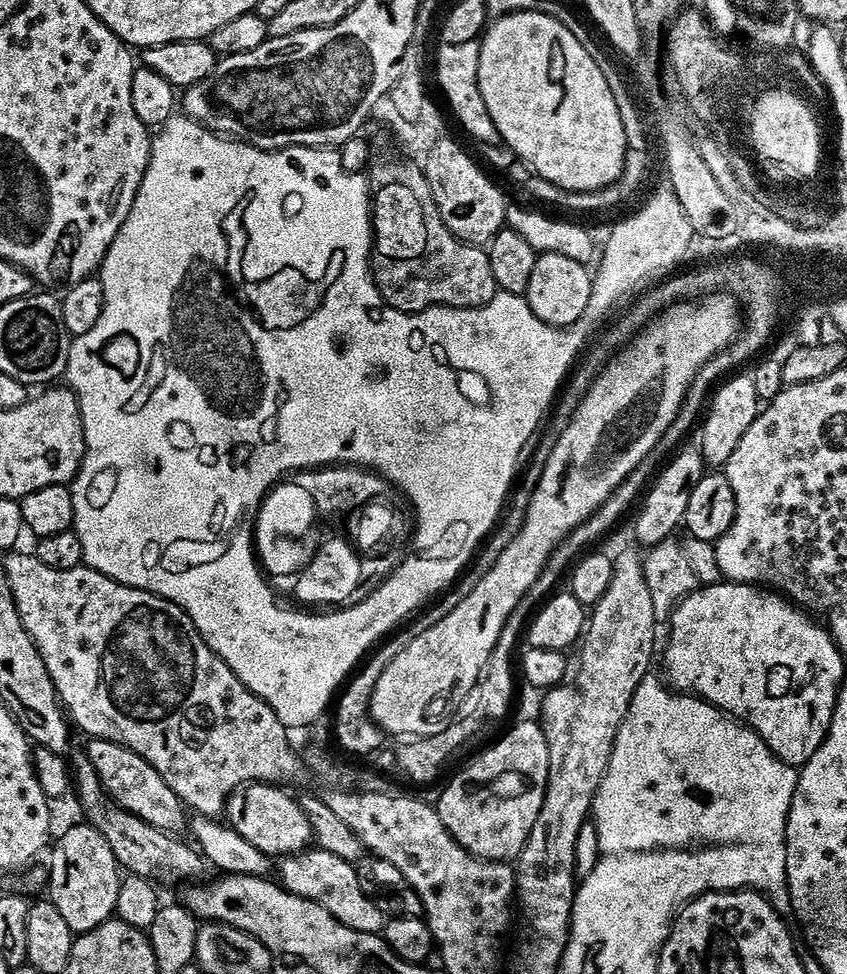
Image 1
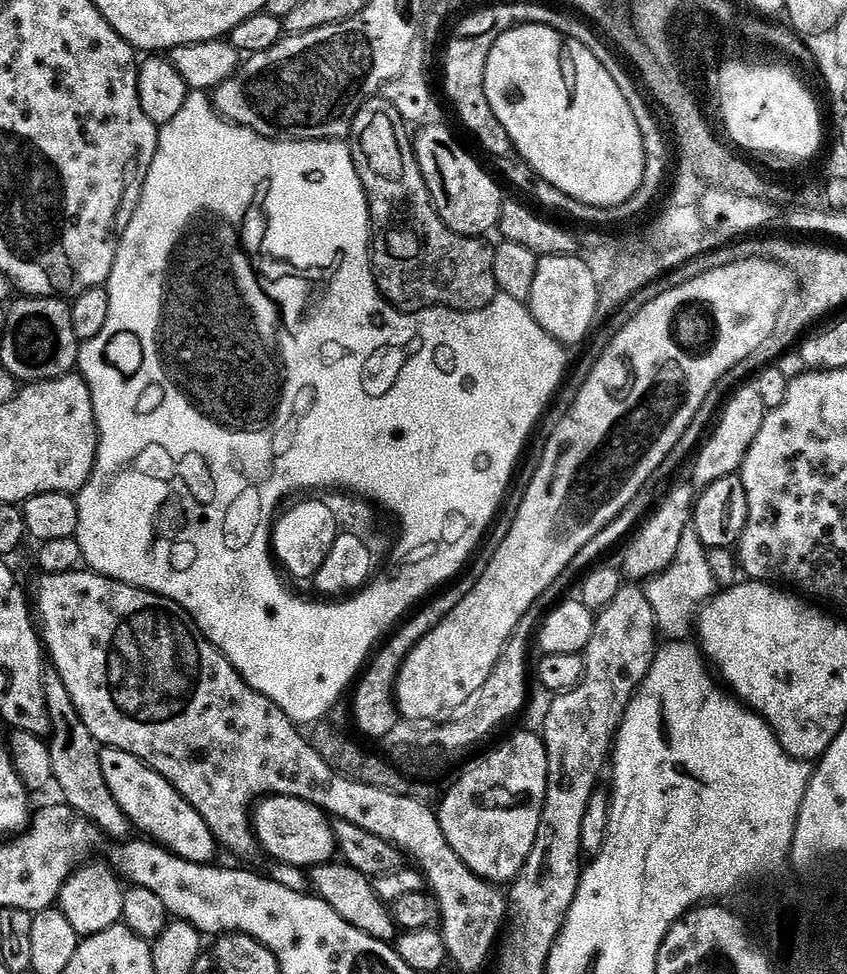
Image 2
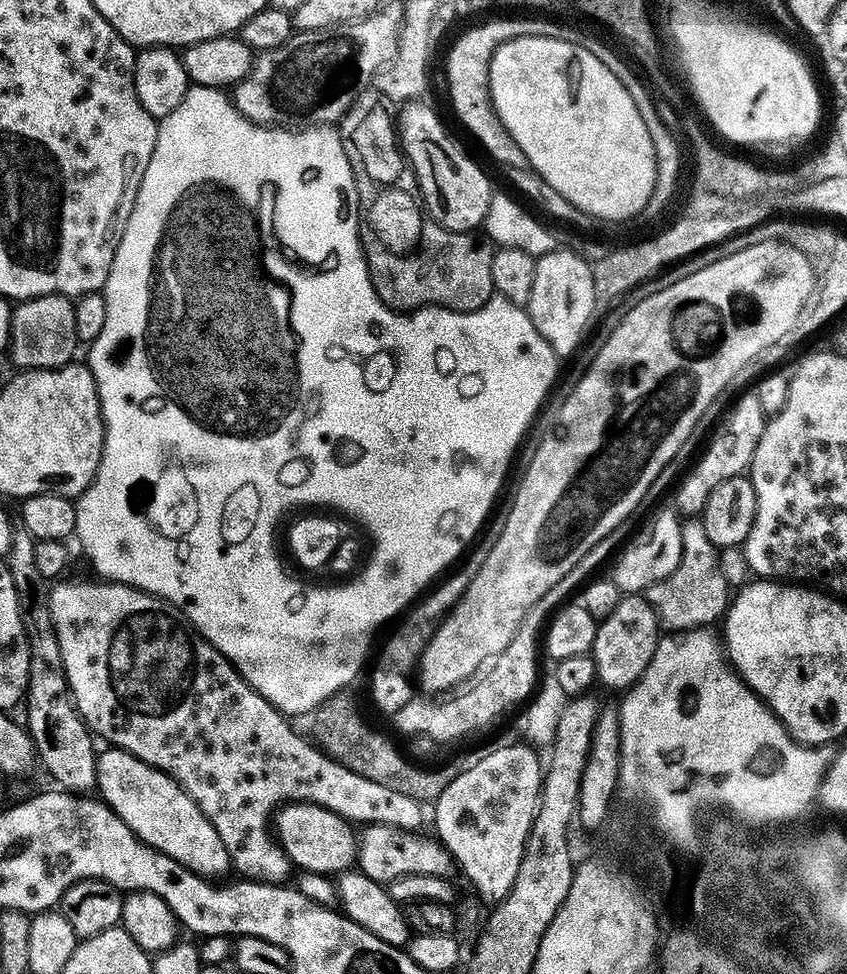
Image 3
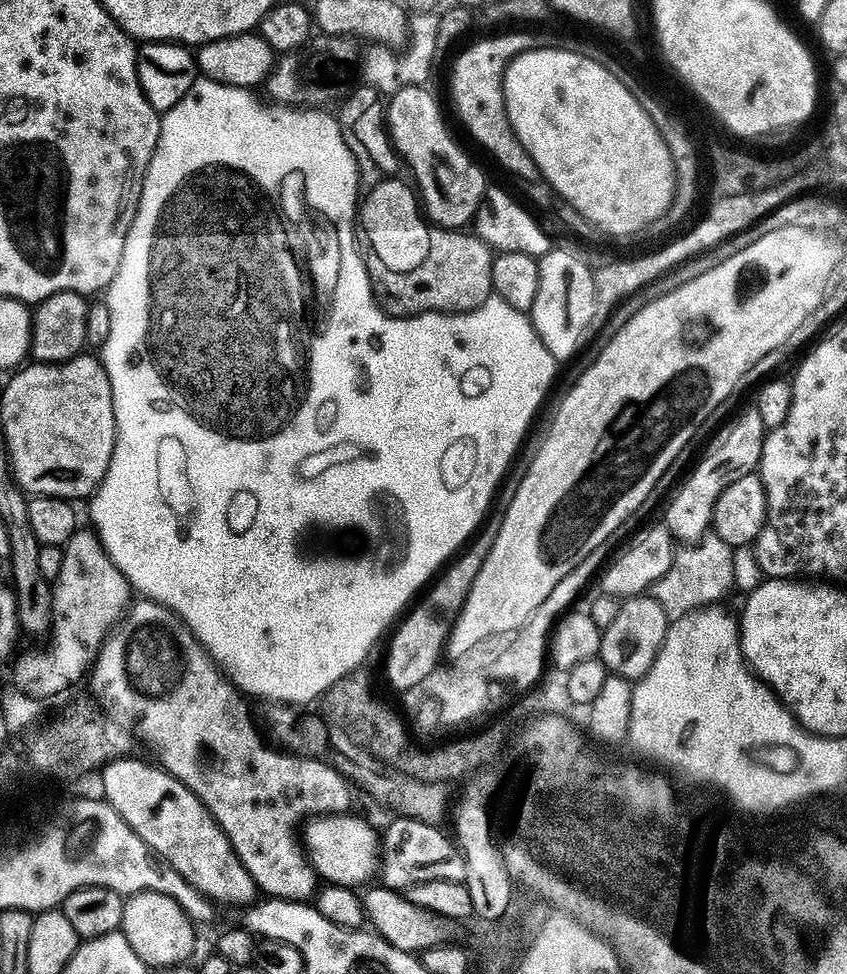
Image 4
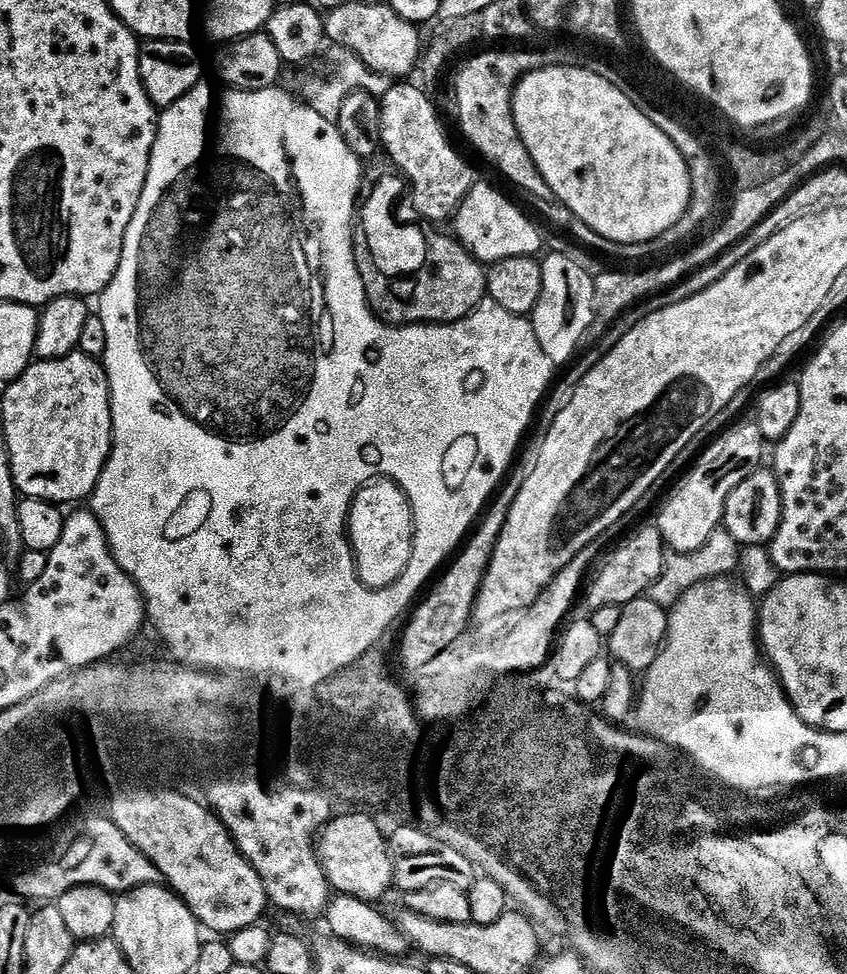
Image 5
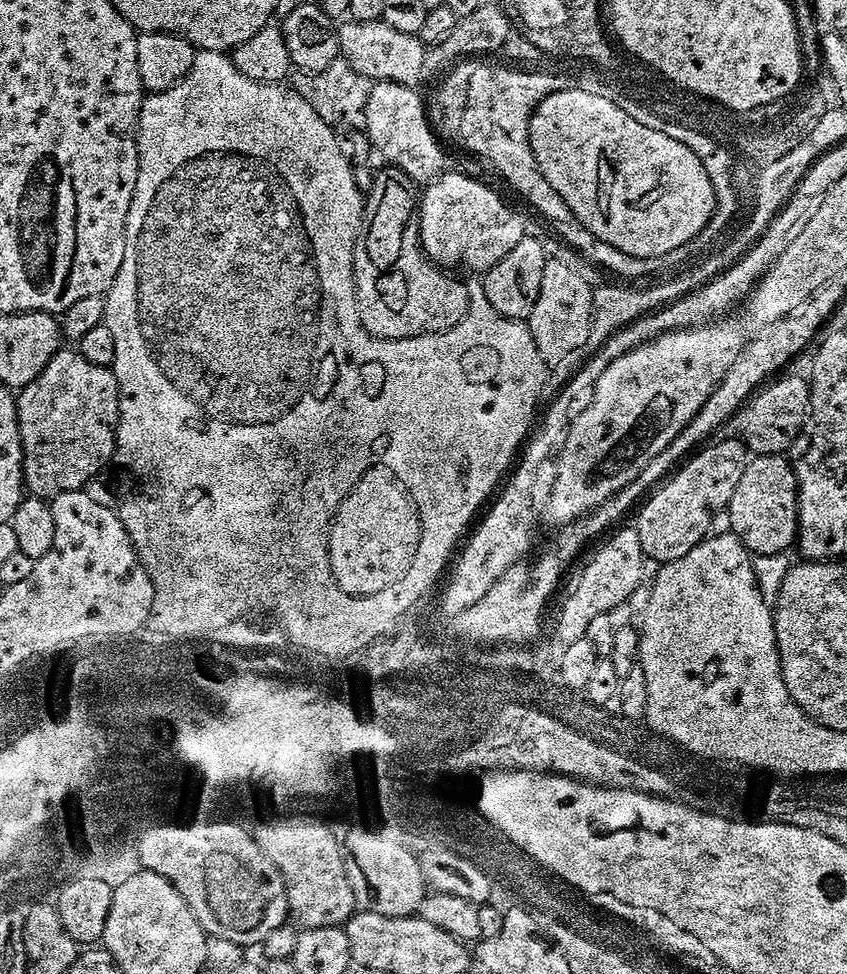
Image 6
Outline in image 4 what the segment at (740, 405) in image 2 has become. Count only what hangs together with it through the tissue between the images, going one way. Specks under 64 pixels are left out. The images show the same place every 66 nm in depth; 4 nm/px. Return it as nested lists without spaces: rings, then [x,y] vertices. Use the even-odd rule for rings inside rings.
[[[748,410],[737,420],[730,421],[713,440],[710,440],[702,459],[691,469],[687,479],[679,485],[680,493],[678,488],[671,497],[673,500],[668,508],[666,527],[677,541],[684,540],[680,542],[690,545],[709,535],[713,527],[712,519],[718,506],[718,498],[722,498],[724,491],[734,486],[734,482],[753,475],[759,469],[765,439],[766,429],[762,418],[754,410]]]

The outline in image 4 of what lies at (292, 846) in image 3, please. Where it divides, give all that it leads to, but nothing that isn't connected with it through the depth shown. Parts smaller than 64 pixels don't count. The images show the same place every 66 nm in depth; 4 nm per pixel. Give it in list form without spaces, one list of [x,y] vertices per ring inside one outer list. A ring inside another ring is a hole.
[[[337,814],[312,818],[303,825],[302,847],[307,863],[329,885],[337,888],[355,889],[356,884],[367,885],[368,879],[378,872],[380,841],[375,832],[364,820],[353,814]]]

